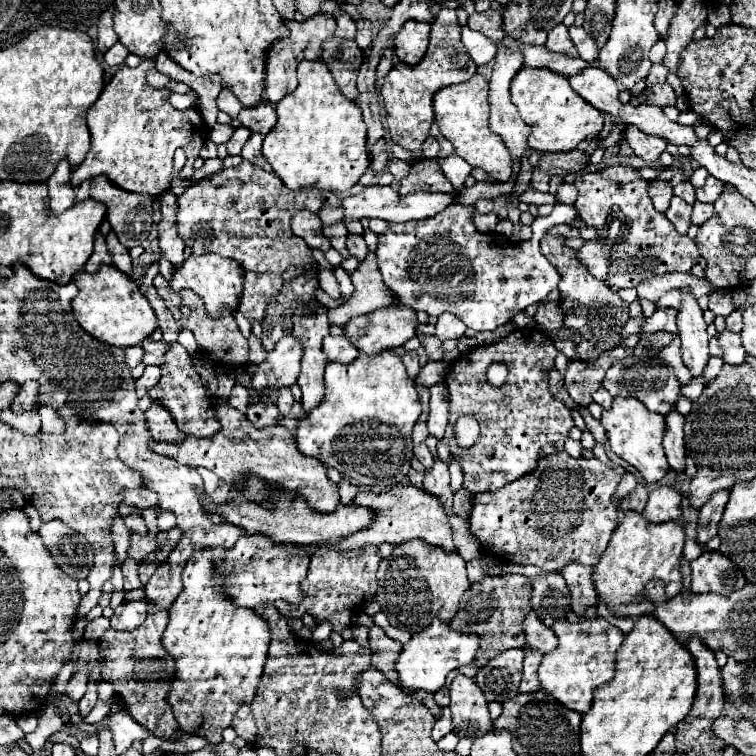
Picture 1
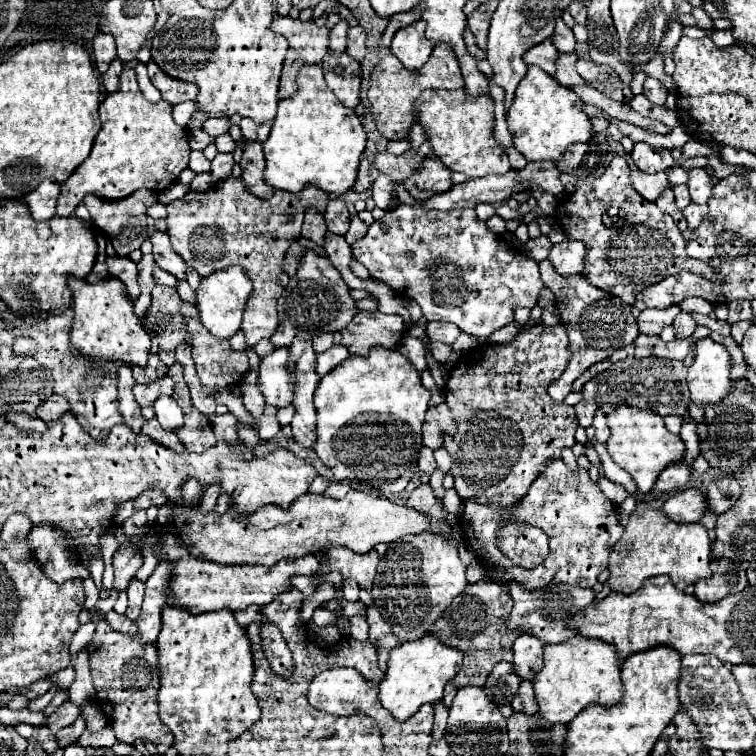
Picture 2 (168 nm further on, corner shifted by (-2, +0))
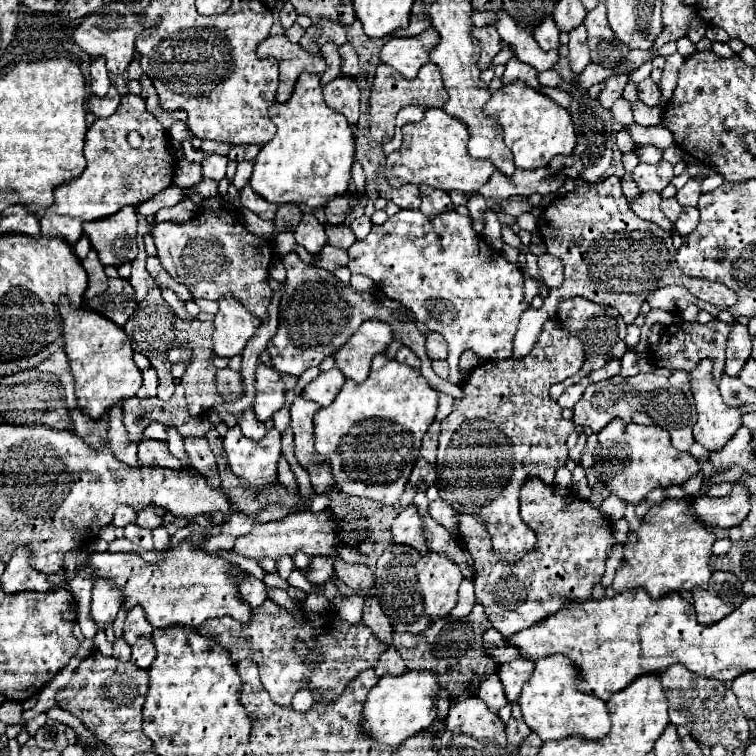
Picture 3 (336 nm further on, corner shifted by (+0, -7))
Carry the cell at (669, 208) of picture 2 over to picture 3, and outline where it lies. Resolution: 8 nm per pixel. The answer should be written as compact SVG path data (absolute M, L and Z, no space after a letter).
M645 191L645 193L639 193L637 199L629 201L629 207L635 215L639 215L641 219L647 219L647 221L653 221L655 225L659 225L661 229L669 231L673 223L667 221L667 217L663 217L661 209L659 209L659 203L661 203L661 195L659 193L651 193L651 191Z

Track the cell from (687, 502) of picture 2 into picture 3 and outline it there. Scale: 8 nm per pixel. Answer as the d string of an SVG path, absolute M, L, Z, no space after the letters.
M733 483L733 491L723 499L711 499L707 495L693 499L691 511L705 525L713 527L739 525L749 513L749 491L745 485Z

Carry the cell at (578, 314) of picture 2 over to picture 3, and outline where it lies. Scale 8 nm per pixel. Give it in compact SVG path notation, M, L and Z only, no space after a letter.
M575 297L571 301L563 301L563 305L559 307L559 325L563 329L567 329L567 333L579 337L585 347L587 347L587 361L583 365L583 369L579 373L575 373L573 377L569 377L567 381L561 381L557 385L551 387L551 399L557 401L561 397L561 393L569 387L569 385L575 385L579 383L583 377L587 377L591 371L595 369L601 369L605 363L609 363L611 359L621 359L627 351L627 343L625 343L625 333L627 333L627 325L623 321L623 317L619 315L617 309L613 307L601 307L597 303L591 303L591 301L585 301L581 297Z

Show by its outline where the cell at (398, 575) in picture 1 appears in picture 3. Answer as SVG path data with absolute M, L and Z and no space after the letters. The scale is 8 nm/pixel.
M395 543L379 557L375 573L377 573L375 591L377 591L377 597L381 599L383 611L391 619L393 629L407 631L407 633L421 633L423 629L427 629L427 625L431 625L433 619L447 617L449 611L457 605L457 591L463 581L459 567L453 561L449 561L447 557L433 553L433 551L429 551L427 555L419 555L415 549L411 549L407 545L395 545Z

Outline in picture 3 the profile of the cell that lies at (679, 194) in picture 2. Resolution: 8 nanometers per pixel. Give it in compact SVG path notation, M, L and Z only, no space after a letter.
M663 199L661 201L661 211L665 213L665 217L669 219L669 221L677 221L677 217L679 217L679 213L681 213L681 205L675 201L675 199Z

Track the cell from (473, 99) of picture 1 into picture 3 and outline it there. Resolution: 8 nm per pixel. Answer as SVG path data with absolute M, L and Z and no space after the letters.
M427 109L421 123L403 127L403 143L399 151L387 155L387 181L391 187L407 183L429 185L441 191L461 191L465 195L479 191L495 171L487 161L475 161L467 153L467 127L443 113L443 109Z

